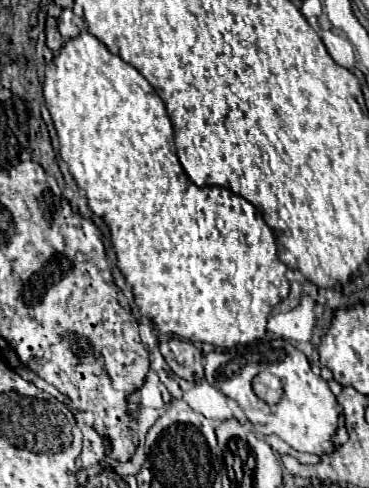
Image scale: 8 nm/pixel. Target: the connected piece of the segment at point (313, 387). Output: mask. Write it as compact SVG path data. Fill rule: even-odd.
M257 341L247 347L211 351L205 355L205 377L213 387L217 387L227 397L239 403L257 435L265 437L275 433L293 449L315 455L323 455L333 449L331 435L337 429L337 419L343 413L343 407L339 405L337 397L329 391L327 381L323 381L311 371L307 357L289 341ZM261 371L273 373L283 383L283 399L275 405L261 401L253 391L251 381Z

